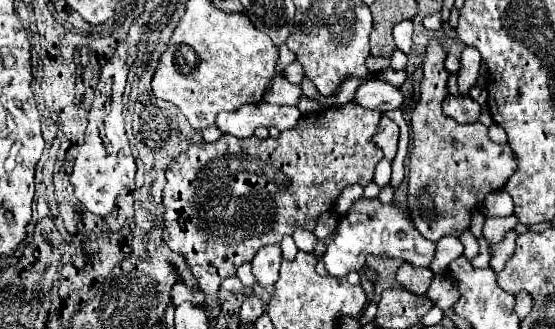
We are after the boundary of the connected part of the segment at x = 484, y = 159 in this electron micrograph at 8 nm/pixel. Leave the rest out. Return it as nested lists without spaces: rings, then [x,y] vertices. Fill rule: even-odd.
[[[431,41],[423,63],[421,95],[411,113],[413,151],[409,155],[407,211],[415,223],[415,229],[433,243],[445,235],[459,237],[465,229],[469,229],[471,213],[483,207],[483,201],[489,193],[503,189],[517,167],[515,153],[509,149],[509,145],[493,143],[485,125],[461,125],[441,113],[449,79],[443,61],[443,45],[439,41]]]

